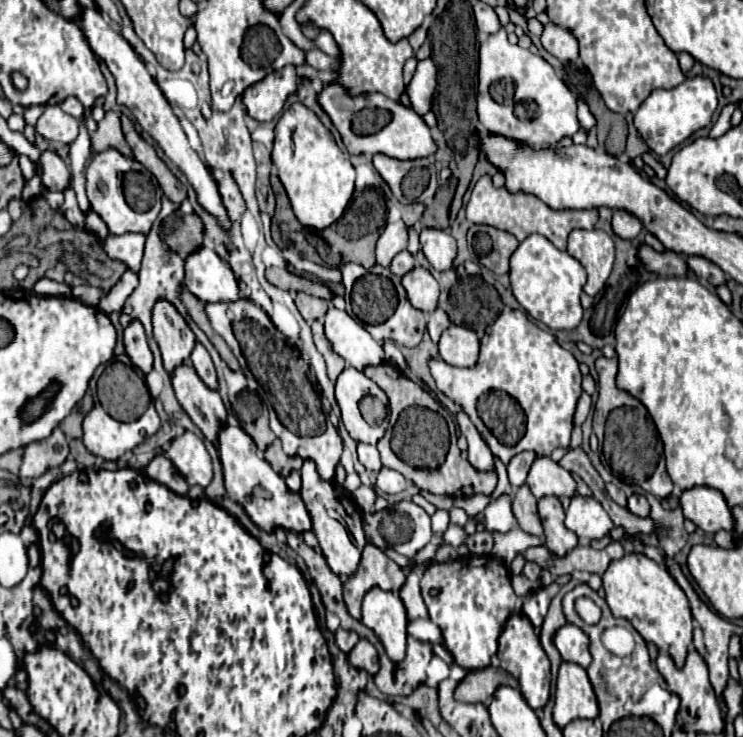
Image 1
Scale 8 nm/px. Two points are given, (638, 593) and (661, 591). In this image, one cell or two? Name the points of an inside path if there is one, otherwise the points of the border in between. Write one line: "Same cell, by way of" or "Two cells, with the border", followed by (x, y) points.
Same cell, by way of (649, 592)

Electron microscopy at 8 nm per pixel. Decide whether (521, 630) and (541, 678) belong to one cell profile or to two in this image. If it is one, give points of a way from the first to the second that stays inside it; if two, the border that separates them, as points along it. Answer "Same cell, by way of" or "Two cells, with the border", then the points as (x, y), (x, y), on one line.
Same cell, by way of (531, 662)

